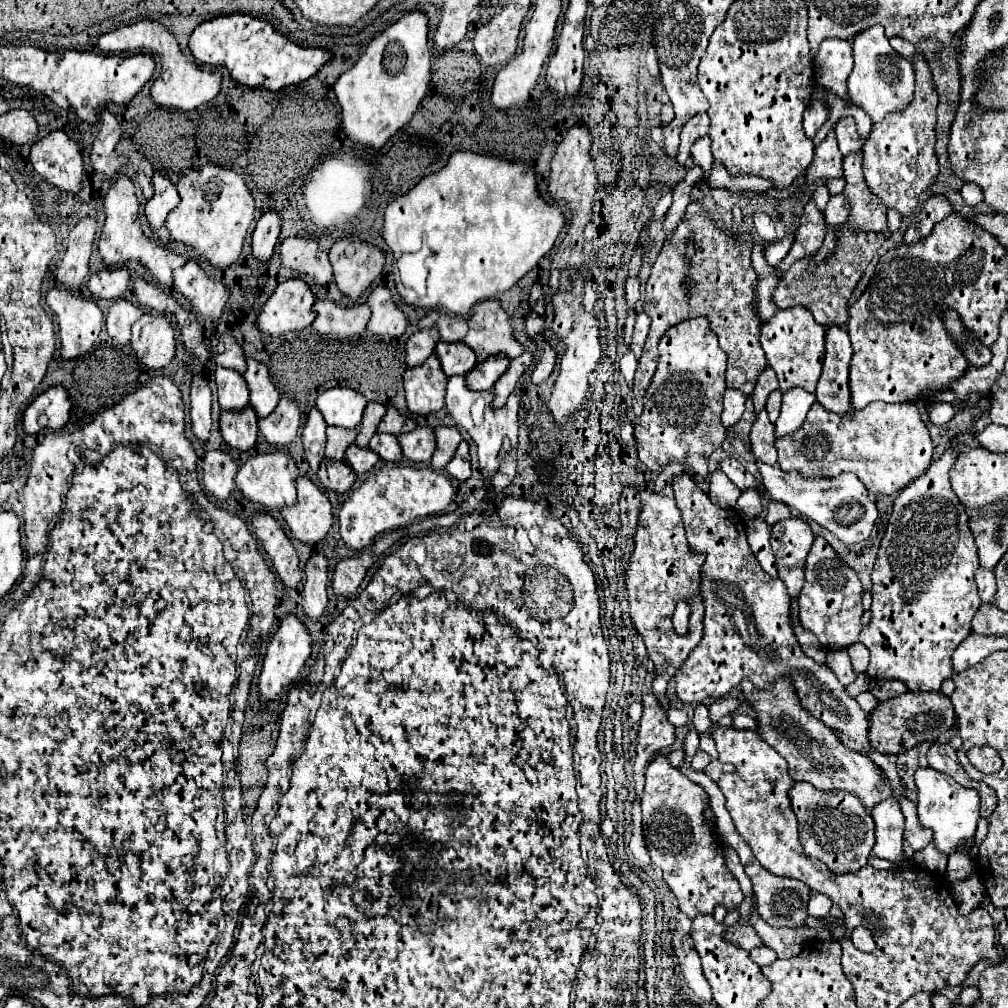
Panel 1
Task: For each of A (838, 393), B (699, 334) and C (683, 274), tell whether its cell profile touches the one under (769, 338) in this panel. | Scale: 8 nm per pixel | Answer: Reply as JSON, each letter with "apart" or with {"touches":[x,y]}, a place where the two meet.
{"A":{"touches":[822,359]},"B":"apart","C":{"touches":[762,347]}}

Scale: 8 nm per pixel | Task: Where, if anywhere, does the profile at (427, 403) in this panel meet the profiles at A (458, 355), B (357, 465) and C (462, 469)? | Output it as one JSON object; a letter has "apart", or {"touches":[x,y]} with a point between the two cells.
{"A":{"touches":[440,365]},"B":"apart","C":"apart"}

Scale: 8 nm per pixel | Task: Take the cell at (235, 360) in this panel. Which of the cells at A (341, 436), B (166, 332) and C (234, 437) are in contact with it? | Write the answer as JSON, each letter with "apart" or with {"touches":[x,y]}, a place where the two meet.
{"A":"apart","B":"apart","C":"apart"}

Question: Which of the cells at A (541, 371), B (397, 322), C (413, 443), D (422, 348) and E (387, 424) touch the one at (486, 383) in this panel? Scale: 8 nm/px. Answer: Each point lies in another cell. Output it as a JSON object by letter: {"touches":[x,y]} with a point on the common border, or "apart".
{"A":"apart","B":"apart","C":"apart","D":"apart","E":"apart"}

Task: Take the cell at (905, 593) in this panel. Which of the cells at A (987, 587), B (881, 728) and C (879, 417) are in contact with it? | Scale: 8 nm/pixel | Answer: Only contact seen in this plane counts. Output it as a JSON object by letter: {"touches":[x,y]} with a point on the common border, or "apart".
{"A":{"touches":[975,585]},"B":{"touches":[924,690]},"C":{"touches":[915,479]}}

